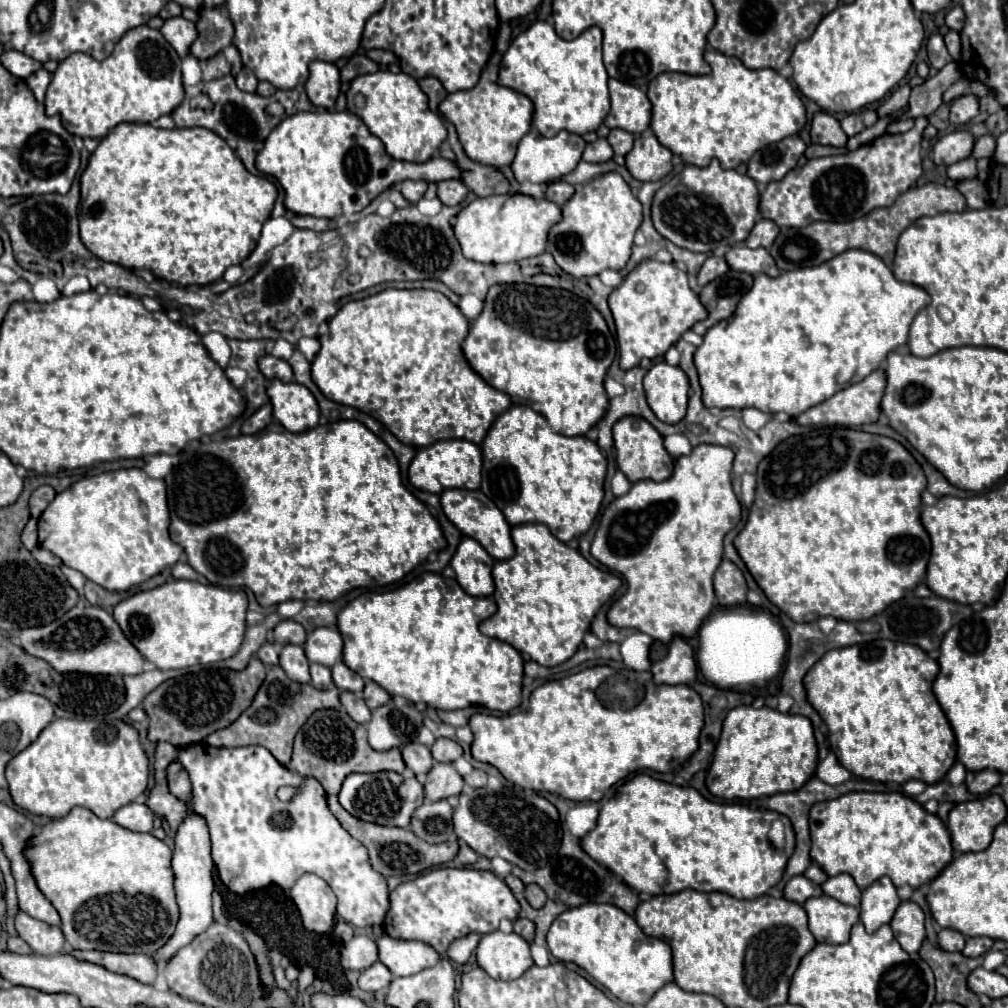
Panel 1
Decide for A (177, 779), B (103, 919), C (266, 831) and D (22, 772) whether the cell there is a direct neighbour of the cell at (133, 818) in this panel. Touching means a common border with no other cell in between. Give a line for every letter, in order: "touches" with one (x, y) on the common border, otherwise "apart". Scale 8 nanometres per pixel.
A: apart
B: touches (129, 829)
C: touches (148, 807)
D: touches (125, 805)

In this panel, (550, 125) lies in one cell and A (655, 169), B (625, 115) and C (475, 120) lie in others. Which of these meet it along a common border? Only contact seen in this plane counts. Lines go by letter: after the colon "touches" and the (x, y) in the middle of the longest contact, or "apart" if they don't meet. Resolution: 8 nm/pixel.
A: apart
B: touches (609, 99)
C: touches (515, 91)

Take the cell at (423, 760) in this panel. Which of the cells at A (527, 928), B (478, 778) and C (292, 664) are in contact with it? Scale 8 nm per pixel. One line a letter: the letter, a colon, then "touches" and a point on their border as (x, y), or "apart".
A: apart
B: apart
C: apart

